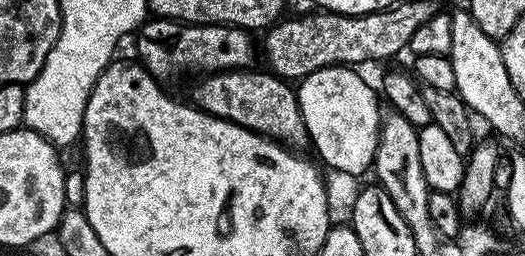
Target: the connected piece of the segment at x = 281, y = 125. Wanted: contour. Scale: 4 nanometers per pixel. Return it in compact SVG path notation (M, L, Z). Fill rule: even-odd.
M265 69L254 70L218 70L215 74L208 74L197 79L194 86L193 105L206 113L228 120L232 124L240 124L240 128L248 128L257 134L263 134L273 142L280 142L283 146L298 152L310 146L308 128L304 124L304 116L298 107L298 95L295 87L285 78L279 78L277 74L271 74Z

